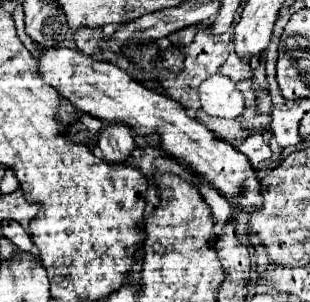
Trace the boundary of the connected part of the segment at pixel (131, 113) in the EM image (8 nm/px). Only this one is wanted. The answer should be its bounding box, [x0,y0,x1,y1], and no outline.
[35,46,261,212]

